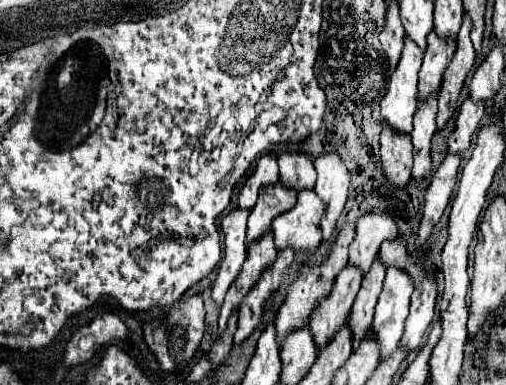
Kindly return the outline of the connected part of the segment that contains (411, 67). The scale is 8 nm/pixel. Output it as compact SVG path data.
M406 38L406 46L400 58L398 68L394 70L388 92L380 102L382 122L398 132L398 134L412 134L412 118L418 108L418 72L422 66L422 52Z

